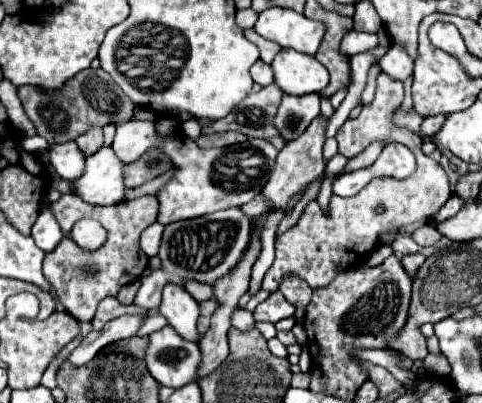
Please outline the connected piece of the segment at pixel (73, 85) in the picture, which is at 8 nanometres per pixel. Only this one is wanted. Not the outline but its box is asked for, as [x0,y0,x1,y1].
[18,68,136,146]

